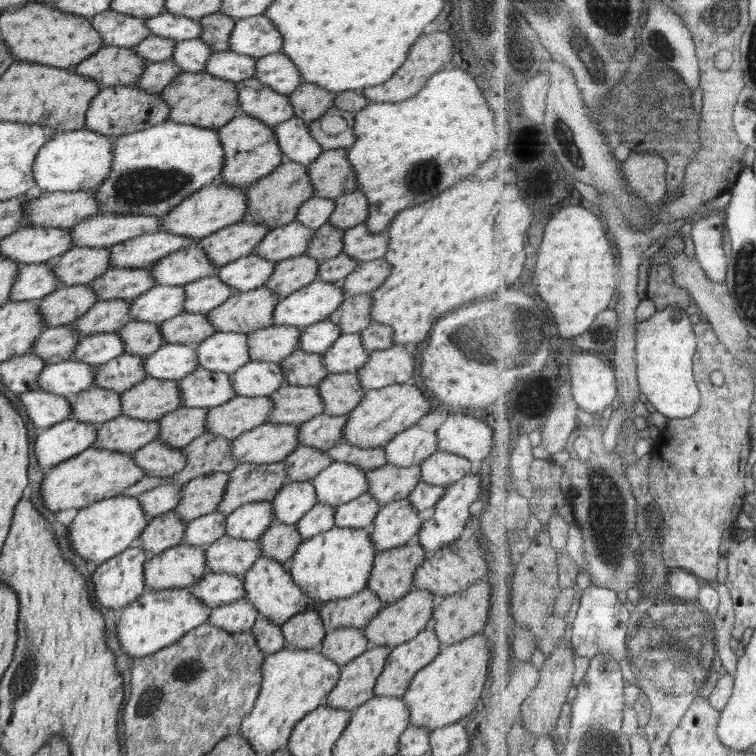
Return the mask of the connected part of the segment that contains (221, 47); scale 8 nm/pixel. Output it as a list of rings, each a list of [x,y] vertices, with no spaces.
[[[218,11],[203,16],[199,22],[202,26],[198,37],[210,47],[212,53],[229,50],[229,38],[236,26],[233,18]]]

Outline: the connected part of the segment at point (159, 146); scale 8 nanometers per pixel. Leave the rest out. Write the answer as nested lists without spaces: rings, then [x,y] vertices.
[[[168,119],[146,129],[120,135],[113,139],[113,169],[110,169],[108,178],[93,189],[94,197],[100,203],[100,215],[116,213],[162,217],[194,192],[218,179],[223,162],[223,148],[216,129],[180,124]]]

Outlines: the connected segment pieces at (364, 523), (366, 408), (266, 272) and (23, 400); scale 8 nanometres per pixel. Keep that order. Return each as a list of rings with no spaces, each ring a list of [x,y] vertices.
[[[369,492],[358,498],[335,507],[334,522],[338,528],[367,528],[381,507]]]
[[[412,382],[366,391],[358,406],[347,414],[343,440],[358,448],[385,447],[397,434],[416,425],[429,410],[430,401]]]
[[[252,254],[220,267],[216,275],[236,292],[246,292],[264,286],[275,264]]]
[[[36,389],[18,396],[18,404],[36,429],[57,425],[71,418],[72,398]]]

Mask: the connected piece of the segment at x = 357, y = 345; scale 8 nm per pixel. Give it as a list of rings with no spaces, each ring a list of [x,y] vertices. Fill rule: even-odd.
[[[341,334],[322,354],[326,370],[332,374],[357,372],[369,359],[370,352],[362,346],[360,334]]]

